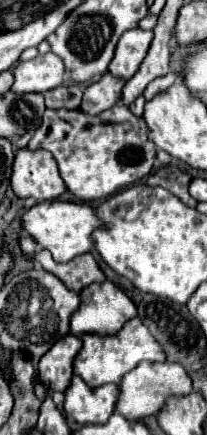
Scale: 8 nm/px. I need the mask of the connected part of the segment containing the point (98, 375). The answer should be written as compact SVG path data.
M132 318L116 334L82 334L82 350L74 358L74 374L78 374L90 388L98 388L106 382L118 384L122 376L142 360L164 362L164 354L146 326L142 326L140 318Z

